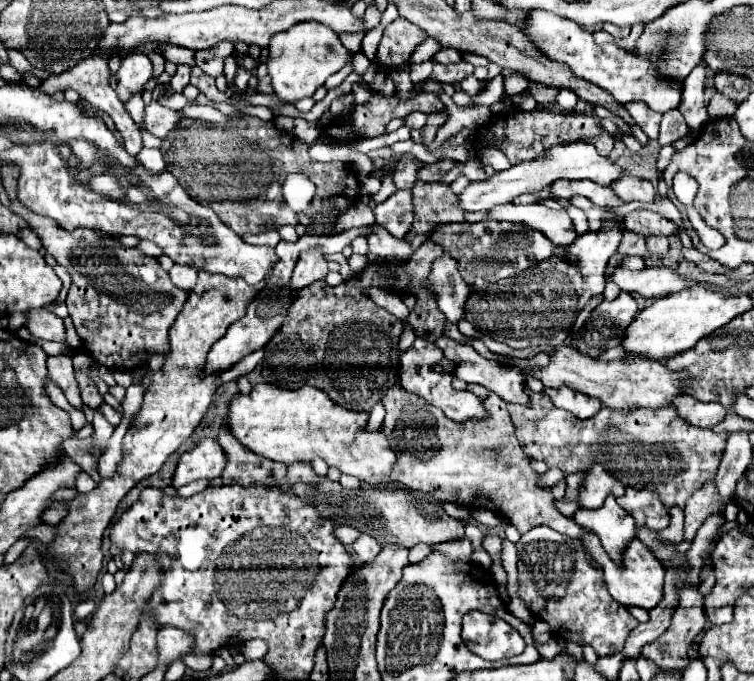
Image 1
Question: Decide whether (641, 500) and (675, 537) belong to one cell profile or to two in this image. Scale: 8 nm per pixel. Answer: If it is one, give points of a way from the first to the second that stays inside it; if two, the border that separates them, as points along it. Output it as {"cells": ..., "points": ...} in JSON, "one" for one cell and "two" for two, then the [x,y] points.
{"cells":"two","points":[[658,532],[661,532],[663,529],[666,529],[669,526],[669,511]]}

